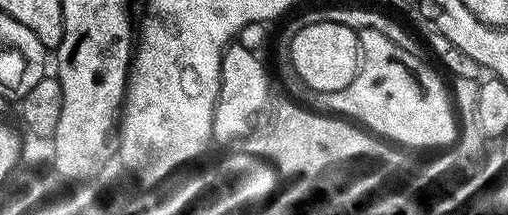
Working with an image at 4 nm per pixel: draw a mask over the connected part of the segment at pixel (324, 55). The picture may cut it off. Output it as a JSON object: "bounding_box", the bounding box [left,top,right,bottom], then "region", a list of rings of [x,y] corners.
{"bounding_box":[288,21,358,91],"region":[[[332,21],[306,23],[291,37],[288,50],[299,80],[317,91],[339,91],[352,85],[358,76],[358,32],[348,25],[336,25]]]}

